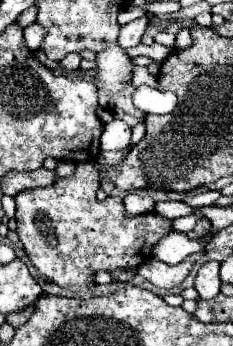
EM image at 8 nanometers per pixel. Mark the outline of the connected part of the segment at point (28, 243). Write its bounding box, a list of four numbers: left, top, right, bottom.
[16,162,174,292]

